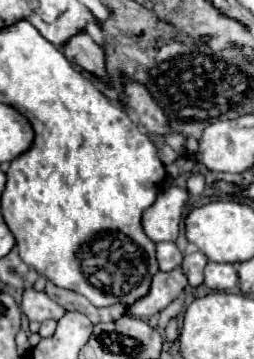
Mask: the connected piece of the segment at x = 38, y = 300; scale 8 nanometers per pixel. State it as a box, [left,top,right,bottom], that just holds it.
[22,287,66,321]

